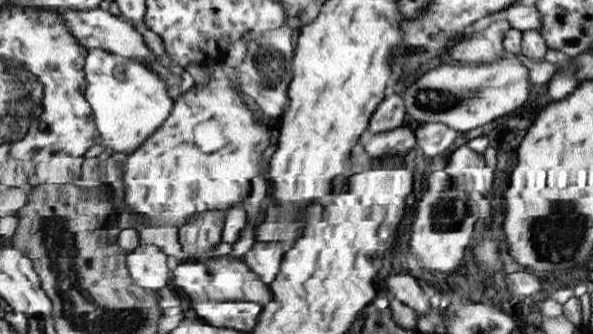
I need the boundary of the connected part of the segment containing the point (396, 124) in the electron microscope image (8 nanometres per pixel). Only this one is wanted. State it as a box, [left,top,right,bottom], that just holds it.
[368,94,409,134]

